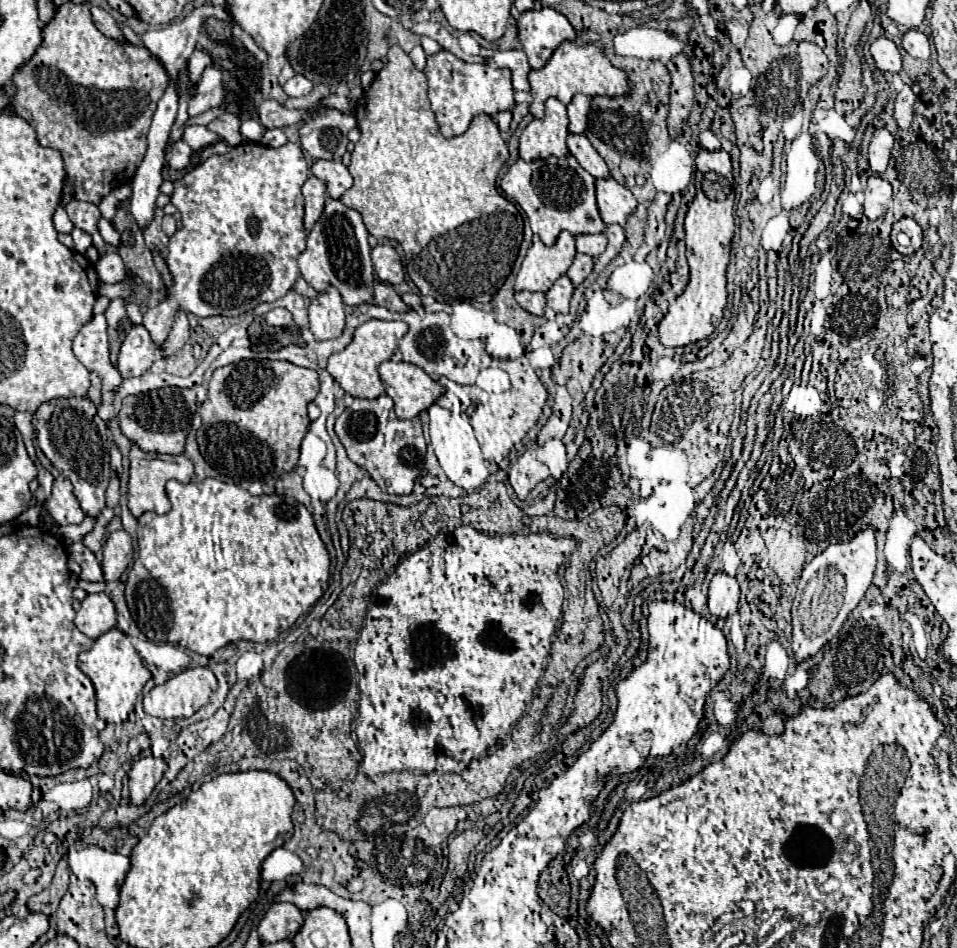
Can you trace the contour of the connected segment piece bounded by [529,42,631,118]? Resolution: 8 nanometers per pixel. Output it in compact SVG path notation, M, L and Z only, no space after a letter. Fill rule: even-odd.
M563 42L541 70L531 70L529 82L531 82L531 94L533 94L533 104L529 106L529 110L535 118L543 118L545 100L551 96L567 106L575 94L585 94L589 98L593 98L593 96L619 98L619 96L631 94L627 74L623 70L615 68L609 62L609 58L605 56L603 48L599 48L595 44L577 46L573 42Z

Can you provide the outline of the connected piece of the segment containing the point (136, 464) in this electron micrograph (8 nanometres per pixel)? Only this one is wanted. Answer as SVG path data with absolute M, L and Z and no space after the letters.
M137 444L131 446L129 452L129 460L131 460L131 484L129 484L129 512L139 518L145 512L155 512L155 514L165 514L171 510L171 502L165 494L165 482L167 480L177 480L177 482L191 482L193 480L193 464L191 460L187 460L183 454L179 456L161 456L157 452L143 452Z

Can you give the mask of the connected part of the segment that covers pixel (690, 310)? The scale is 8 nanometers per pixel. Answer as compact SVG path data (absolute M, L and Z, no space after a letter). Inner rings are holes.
M701 150L697 154L695 164L697 164L695 188L697 188L697 178L701 178L703 192L697 192L697 196L695 196L697 202L693 204L693 208L689 208L689 212L685 216L685 234L687 234L685 242L687 242L687 260L689 260L689 268L691 268L691 278L689 278L685 292L675 300L675 304L671 304L667 316L659 324L659 342L667 348L687 346L687 344L705 340L719 326L725 306L727 306L725 272L729 266L731 240L735 234L735 222L733 222L733 214L731 214L733 200L735 200L733 166L731 166L731 158L725 150L719 150L719 152Z

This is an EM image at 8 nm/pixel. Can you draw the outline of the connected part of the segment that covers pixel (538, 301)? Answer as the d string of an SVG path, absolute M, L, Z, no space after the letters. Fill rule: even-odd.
M517 292L515 294L517 304L527 310L533 316L543 316L547 308L547 298L543 292Z

